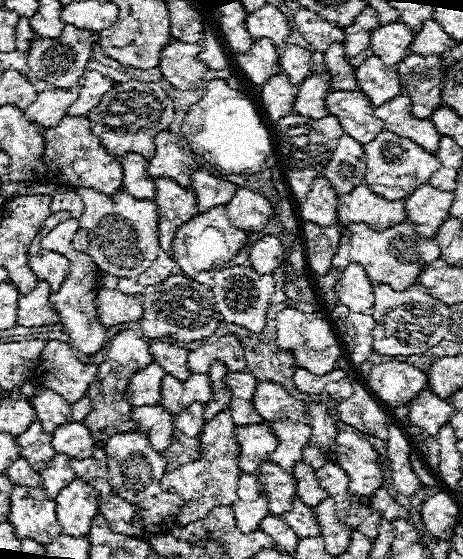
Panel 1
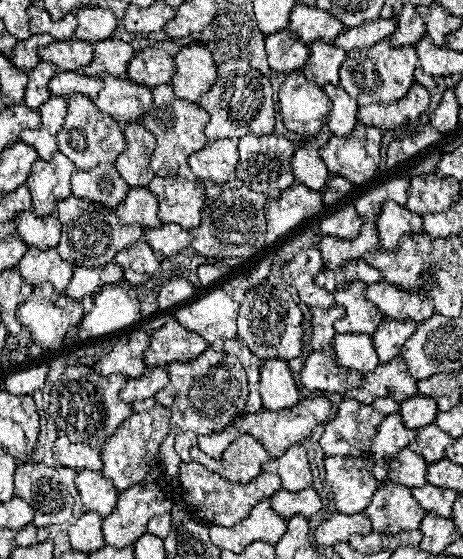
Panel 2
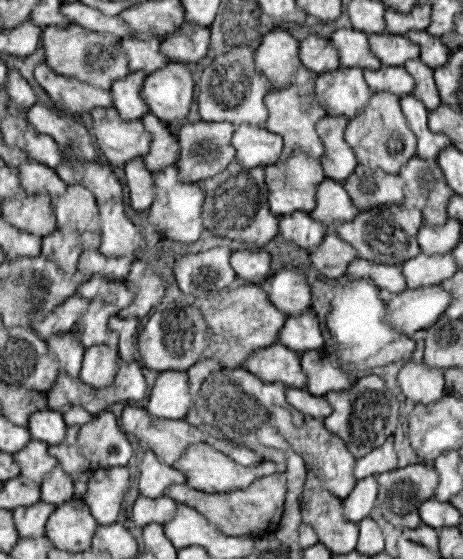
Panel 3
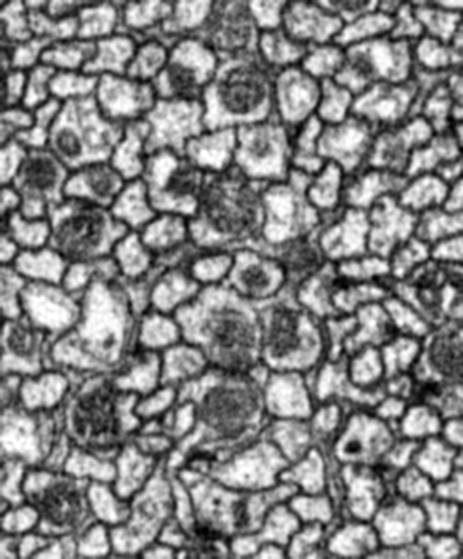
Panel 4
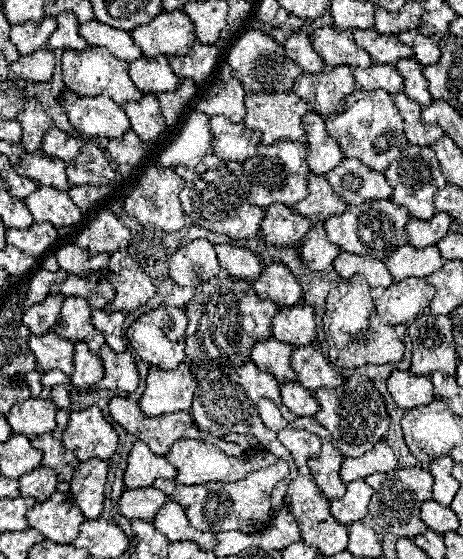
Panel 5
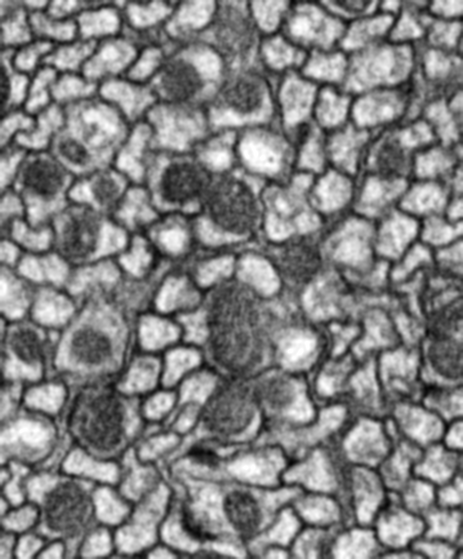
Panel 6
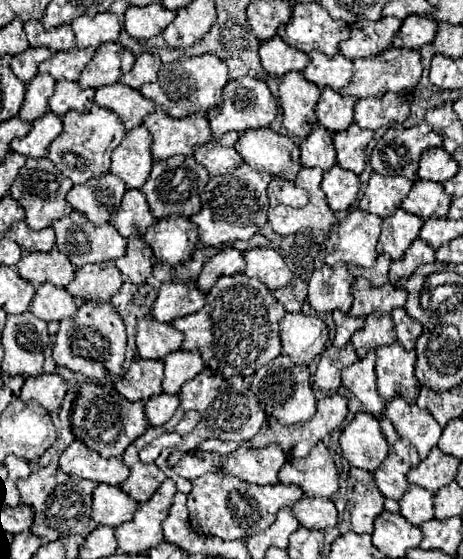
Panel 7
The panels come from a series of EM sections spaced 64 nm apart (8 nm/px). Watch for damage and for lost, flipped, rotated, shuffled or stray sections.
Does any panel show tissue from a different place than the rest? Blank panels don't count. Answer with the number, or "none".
none

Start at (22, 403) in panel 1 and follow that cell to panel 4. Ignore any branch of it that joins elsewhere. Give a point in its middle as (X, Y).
(412, 485)

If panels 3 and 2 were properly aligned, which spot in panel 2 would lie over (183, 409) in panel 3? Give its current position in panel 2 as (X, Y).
(264, 398)

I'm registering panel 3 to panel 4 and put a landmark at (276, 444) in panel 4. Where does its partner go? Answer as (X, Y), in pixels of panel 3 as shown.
(184, 445)

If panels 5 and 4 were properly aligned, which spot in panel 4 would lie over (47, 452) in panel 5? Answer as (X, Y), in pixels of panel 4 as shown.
(406, 459)

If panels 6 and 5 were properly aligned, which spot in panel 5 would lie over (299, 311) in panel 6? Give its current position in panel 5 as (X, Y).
(152, 302)

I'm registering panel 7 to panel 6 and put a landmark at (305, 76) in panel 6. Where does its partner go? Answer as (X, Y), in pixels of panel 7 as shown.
(305, 77)

